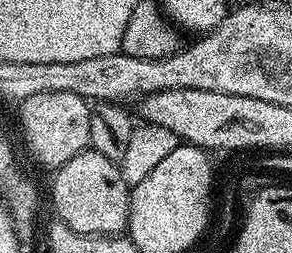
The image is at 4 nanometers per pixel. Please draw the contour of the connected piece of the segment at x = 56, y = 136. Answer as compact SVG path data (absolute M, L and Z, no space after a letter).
M36 93L36 97L28 97L22 100L18 111L18 123L22 126L22 135L30 146L30 151L49 169L62 167L76 153L87 150L90 147L89 121L92 107L87 99L76 93Z

